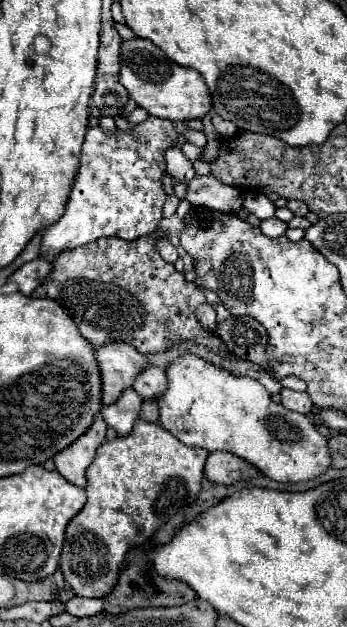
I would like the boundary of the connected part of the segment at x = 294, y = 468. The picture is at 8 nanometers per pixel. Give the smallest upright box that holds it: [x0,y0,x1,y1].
[156,352,330,482]

